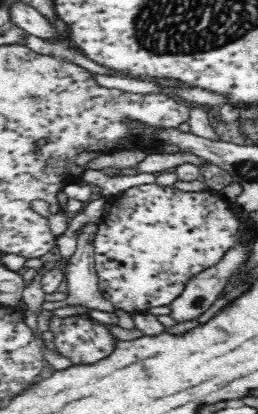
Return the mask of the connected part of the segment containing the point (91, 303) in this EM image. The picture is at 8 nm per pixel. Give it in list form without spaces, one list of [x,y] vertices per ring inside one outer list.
[[[88,222],[74,232],[76,250],[70,257],[65,272],[69,294],[62,301],[45,300],[41,303],[42,309],[52,310],[65,305],[82,303],[87,309],[114,311],[113,303],[104,297],[99,289],[93,245],[97,229],[98,223]]]

